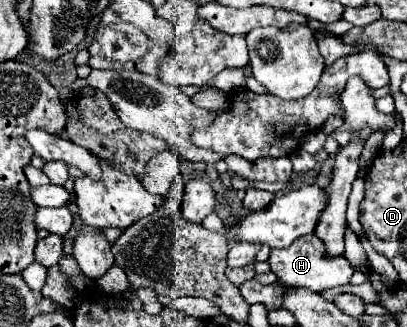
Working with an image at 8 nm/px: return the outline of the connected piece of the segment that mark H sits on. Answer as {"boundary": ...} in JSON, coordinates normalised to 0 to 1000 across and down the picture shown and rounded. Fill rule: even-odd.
{"boundary":[[[754,716],[754,722],[730,728],[710,758],[666,765],[656,801],[666,813],[666,832],[686,850],[686,862],[695,862],[705,875],[730,875],[730,881],[735,875],[759,881],[769,893],[794,893],[808,881],[848,875],[848,869],[857,869],[857,850],[872,832],[843,783],[838,789],[799,783],[799,758],[789,752],[789,734],[779,734],[774,716]]]}

